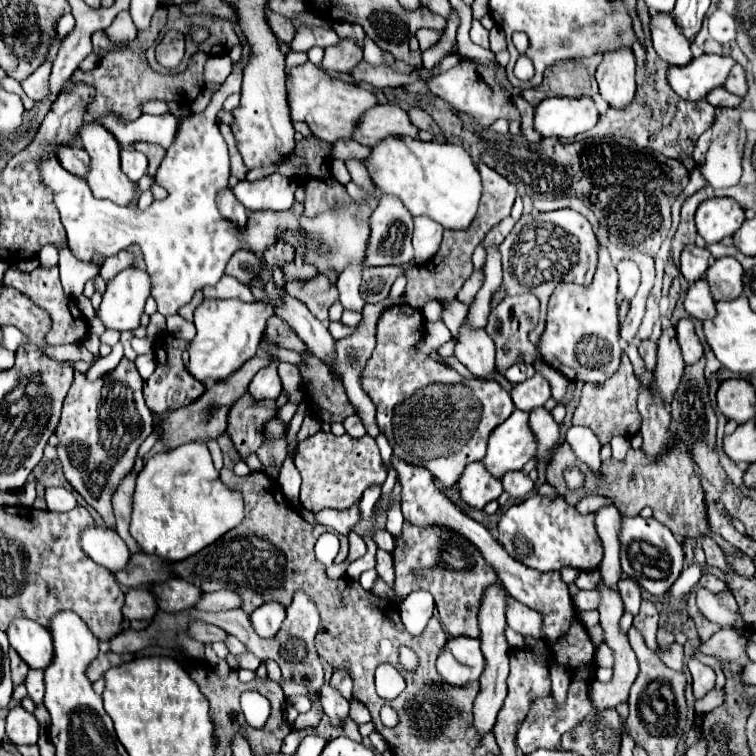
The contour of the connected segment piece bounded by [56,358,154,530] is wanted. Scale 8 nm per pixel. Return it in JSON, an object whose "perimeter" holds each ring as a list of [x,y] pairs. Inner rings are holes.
{"perimeter":[[[122,358],[120,364],[90,382],[84,374],[74,374],[74,384],[64,400],[62,418],[56,428],[60,438],[58,458],[62,462],[66,480],[74,490],[98,510],[106,526],[114,530],[116,518],[112,510],[112,492],[116,492],[120,480],[132,470],[140,444],[152,434],[154,416],[146,408],[142,398],[142,384],[134,362]]]}

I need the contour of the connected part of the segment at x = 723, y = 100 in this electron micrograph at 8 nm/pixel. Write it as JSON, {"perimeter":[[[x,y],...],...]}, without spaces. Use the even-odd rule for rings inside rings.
{"perimeter":[[[716,88],[716,90],[712,90],[712,92],[706,96],[706,100],[708,100],[712,106],[716,106],[716,108],[720,108],[720,106],[738,108],[740,102],[742,102],[742,98],[730,94],[726,88]]]}

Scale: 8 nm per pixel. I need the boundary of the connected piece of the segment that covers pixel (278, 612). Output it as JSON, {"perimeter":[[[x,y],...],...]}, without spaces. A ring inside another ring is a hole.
{"perimeter":[[[266,602],[252,612],[250,620],[254,624],[254,630],[260,636],[270,638],[280,630],[280,626],[284,622],[284,606],[276,604],[276,602]]]}

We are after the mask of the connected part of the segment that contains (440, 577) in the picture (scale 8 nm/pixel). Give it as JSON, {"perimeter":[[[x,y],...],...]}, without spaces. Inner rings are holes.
{"perimeter":[[[404,522],[404,528],[400,536],[396,536],[396,546],[392,550],[394,558],[394,570],[396,570],[396,580],[394,588],[402,596],[408,596],[414,590],[426,590],[434,596],[440,622],[444,630],[458,638],[458,636],[468,636],[468,638],[478,638],[478,608],[480,608],[480,598],[486,590],[486,586],[496,582],[496,572],[492,572],[492,566],[464,540],[464,536],[456,536],[456,532],[448,532],[446,528],[416,528],[416,524]],[[442,554],[452,554],[464,560],[464,568],[450,568],[444,564]]]}

